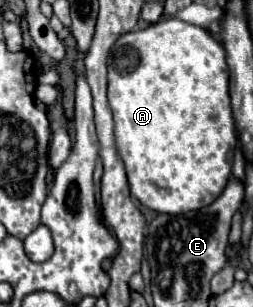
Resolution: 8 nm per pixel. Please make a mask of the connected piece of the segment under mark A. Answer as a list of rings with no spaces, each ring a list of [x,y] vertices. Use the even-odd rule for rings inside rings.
[[[169,17],[141,31],[131,31],[131,33],[121,35],[115,41],[111,55],[109,55],[109,107],[113,111],[115,143],[125,163],[131,195],[135,195],[145,207],[159,211],[159,213],[187,213],[187,211],[197,211],[197,209],[211,205],[223,193],[229,181],[229,175],[231,175],[233,153],[237,149],[237,137],[235,137],[235,123],[233,123],[231,105],[229,105],[229,67],[225,63],[225,49],[217,39],[213,39],[213,35],[207,29],[185,23],[175,17]]]

